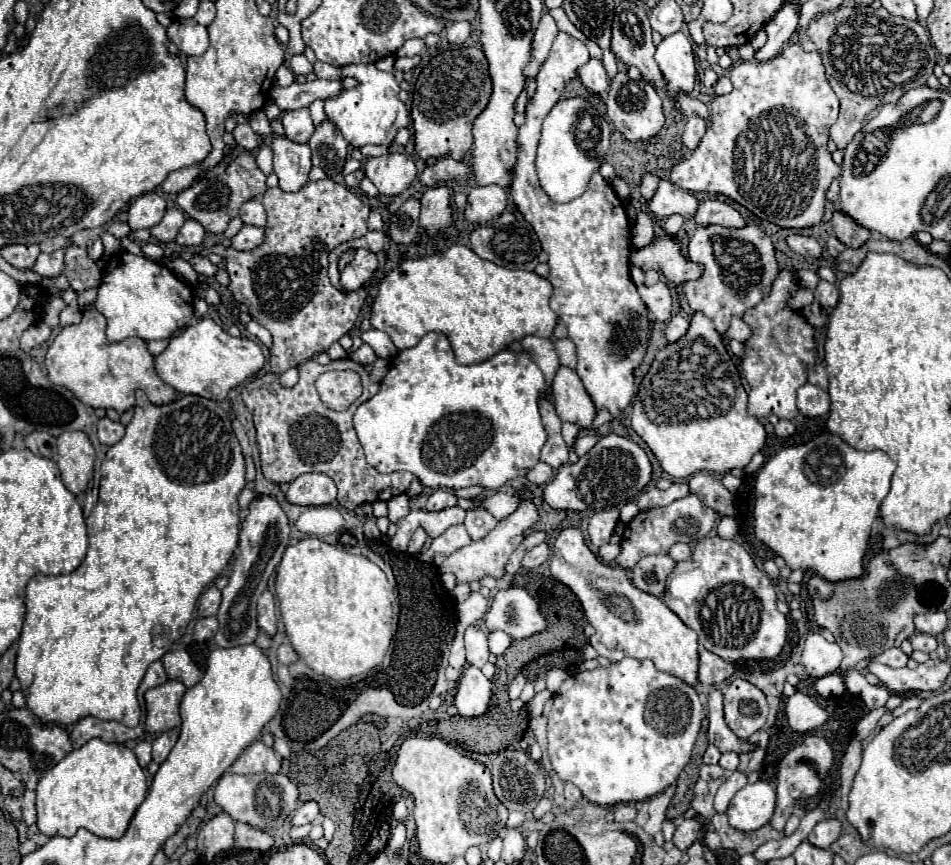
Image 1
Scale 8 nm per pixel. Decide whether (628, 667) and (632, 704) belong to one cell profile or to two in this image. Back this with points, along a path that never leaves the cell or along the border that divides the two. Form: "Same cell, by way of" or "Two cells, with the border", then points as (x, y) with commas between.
Same cell, by way of (633, 686)

